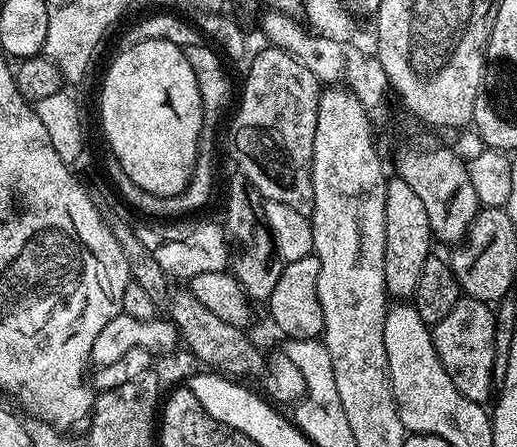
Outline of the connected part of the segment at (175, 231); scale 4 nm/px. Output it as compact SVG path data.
M146 220L143 226L137 227L138 239L140 244L144 244L144 248L148 248L148 252L156 260L156 264L160 264L160 268L171 279L183 278L189 280L204 272L222 272L227 269L228 257L226 258L226 242L228 243L228 234L221 225L218 226L214 222L186 222L190 220Z

